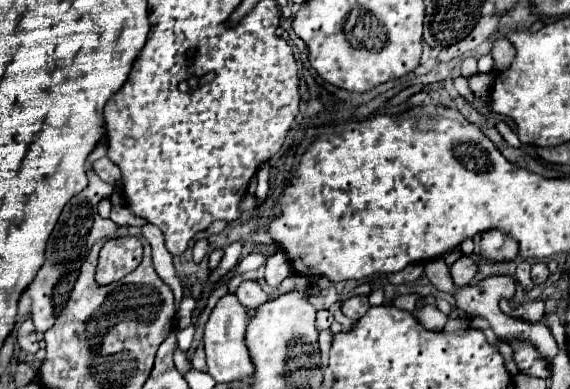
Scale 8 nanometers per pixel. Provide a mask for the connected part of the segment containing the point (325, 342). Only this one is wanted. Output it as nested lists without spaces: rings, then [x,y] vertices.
[[[331,330],[319,332],[319,348],[321,348],[321,364],[325,368],[327,360],[329,360],[329,348],[331,348]]]

